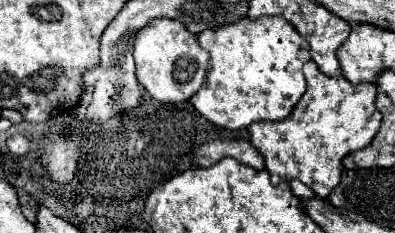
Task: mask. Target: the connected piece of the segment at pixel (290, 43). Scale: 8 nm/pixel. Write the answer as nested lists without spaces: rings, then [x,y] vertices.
[[[266,16],[260,20],[242,18],[218,28],[208,28],[198,34],[198,44],[210,52],[210,64],[202,88],[190,98],[190,104],[212,124],[226,130],[240,130],[256,120],[284,120],[306,90],[302,66],[310,60],[308,42],[296,28],[280,16]]]

